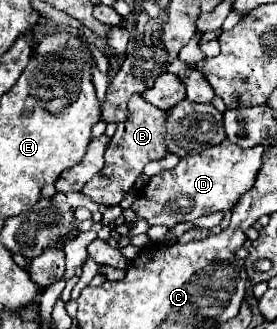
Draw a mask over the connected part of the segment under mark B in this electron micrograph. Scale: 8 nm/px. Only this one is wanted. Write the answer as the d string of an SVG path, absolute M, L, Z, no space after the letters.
M151 108L151 114L129 114L127 120L117 124L117 132L111 138L107 150L105 150L105 166L101 172L97 172L83 188L81 192L89 198L93 198L99 204L115 206L119 204L127 192L133 190L137 176L143 172L143 166L153 160L161 160L167 156L165 150L165 114L159 108Z

